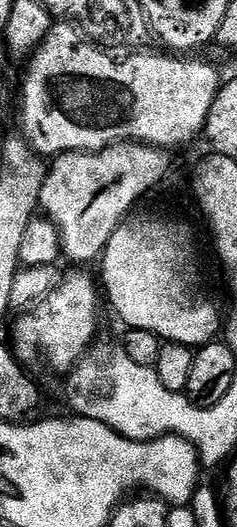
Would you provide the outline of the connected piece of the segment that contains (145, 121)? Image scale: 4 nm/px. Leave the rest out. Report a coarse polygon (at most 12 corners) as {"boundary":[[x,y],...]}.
{"boundary":[[71,22],[26,61],[32,153],[172,150],[207,127],[211,64],[114,60]]}

